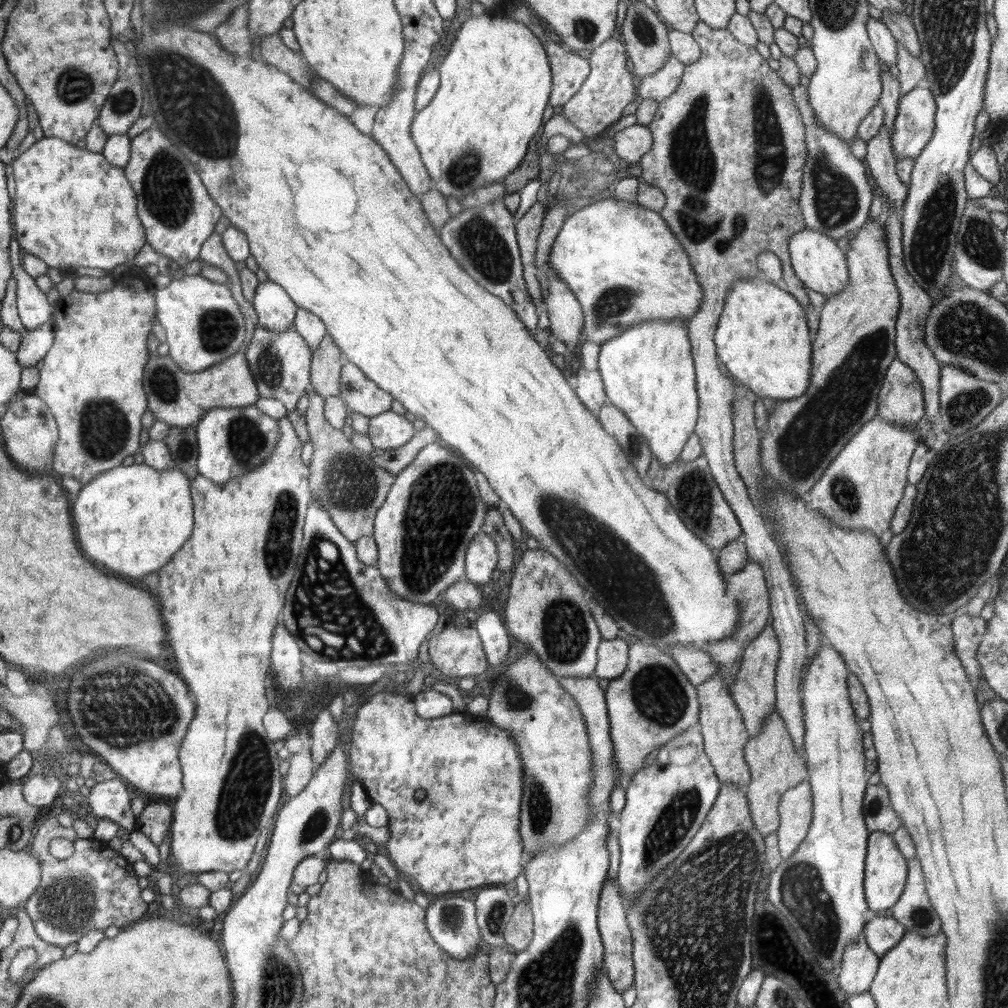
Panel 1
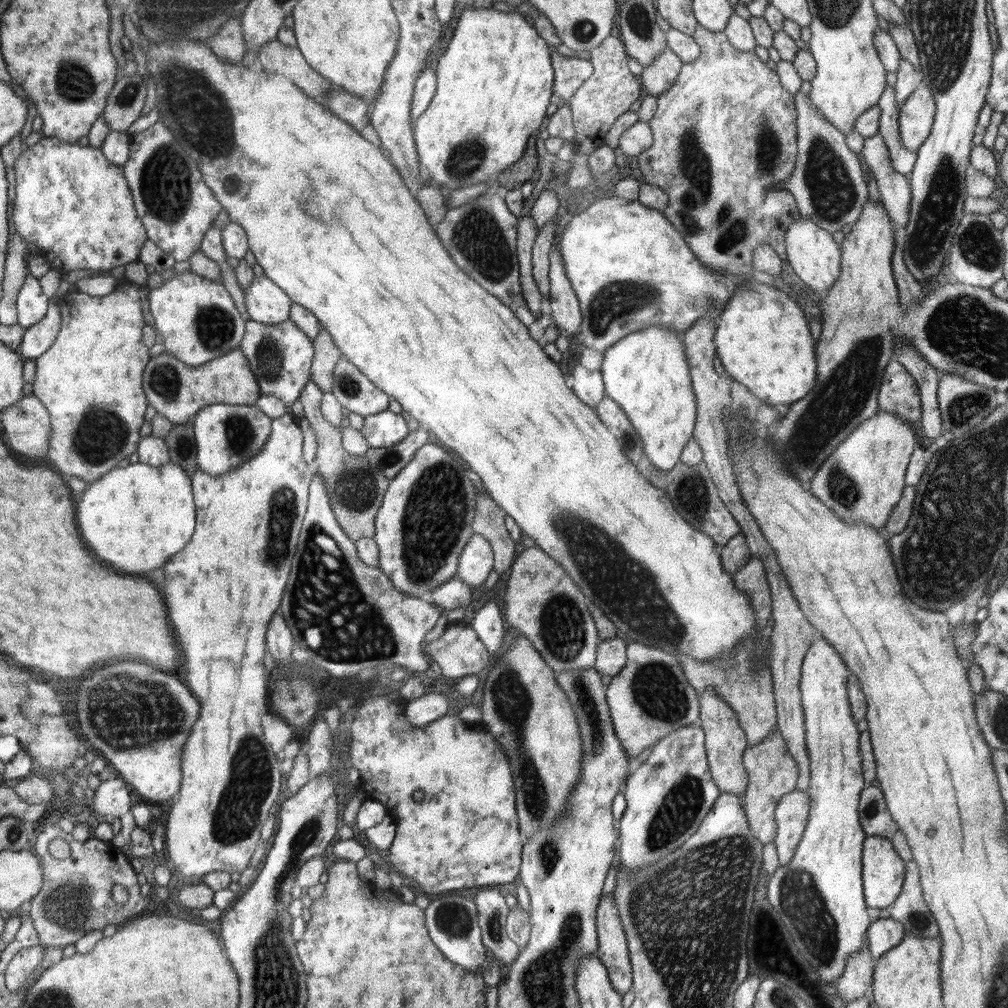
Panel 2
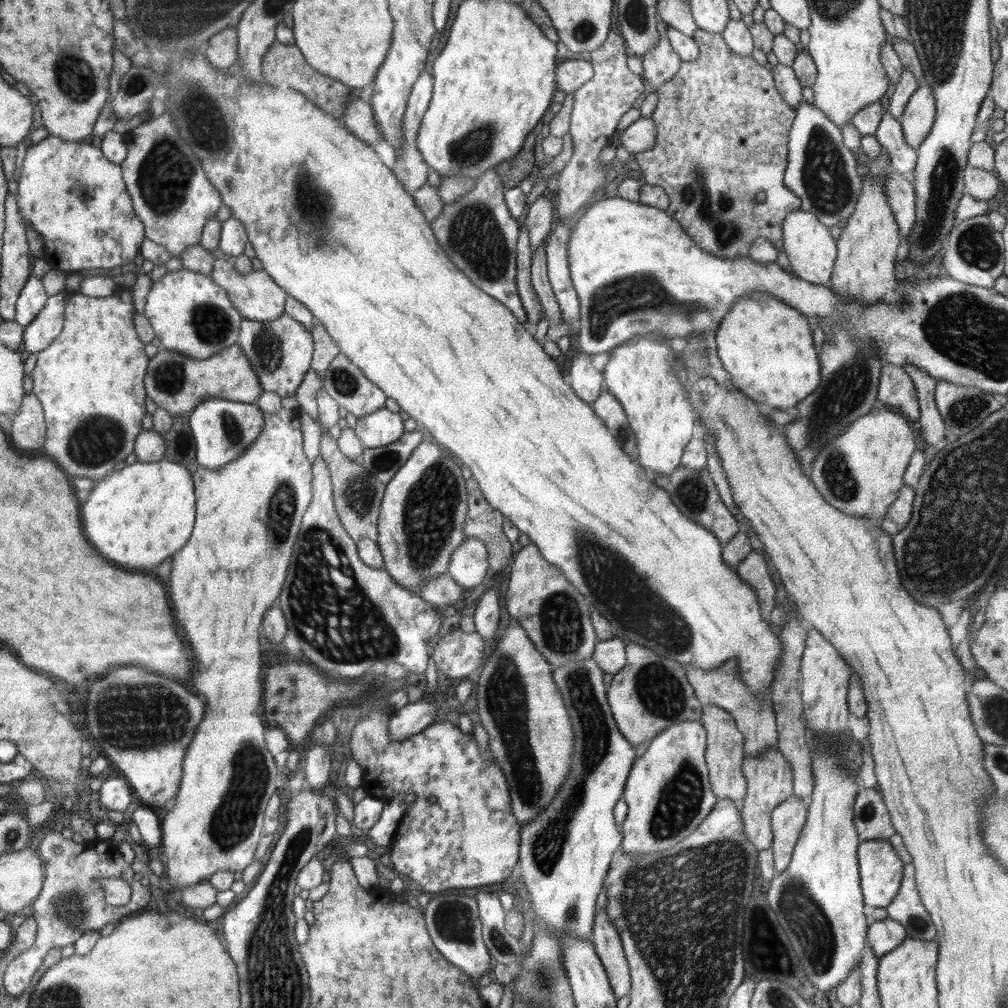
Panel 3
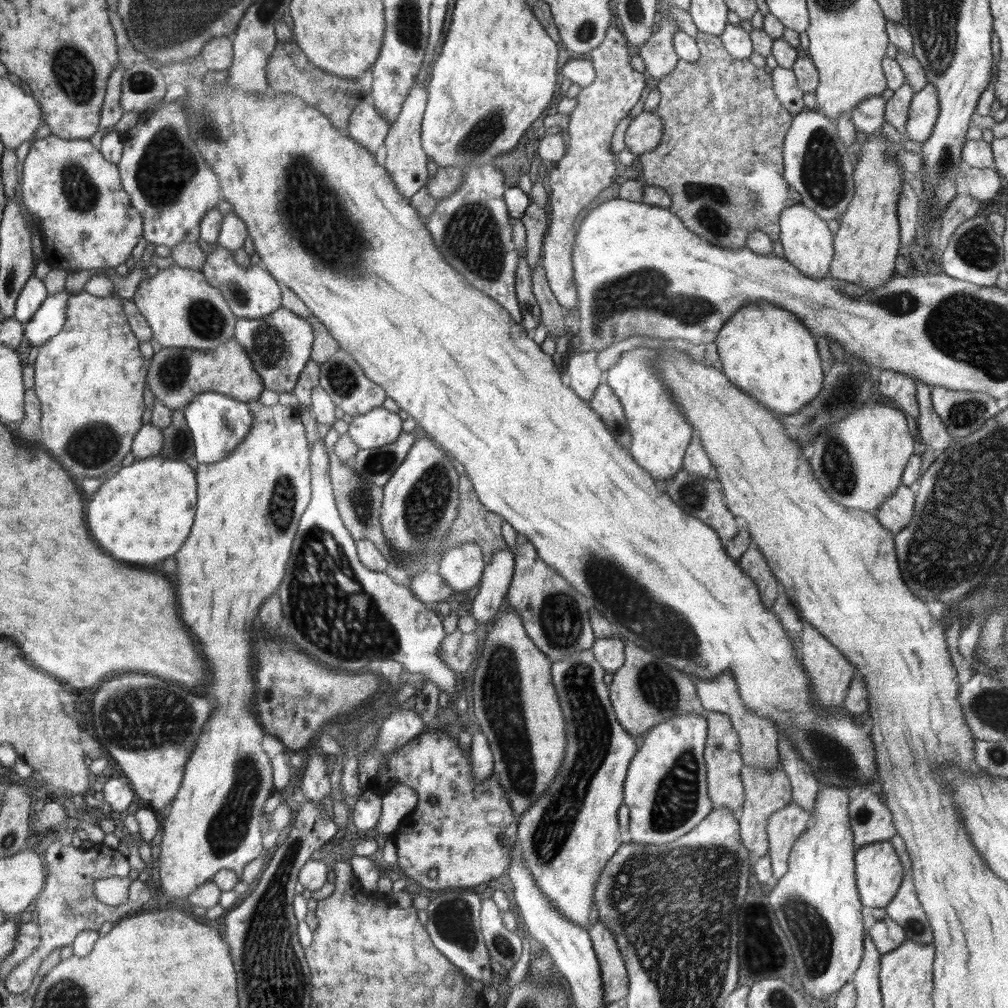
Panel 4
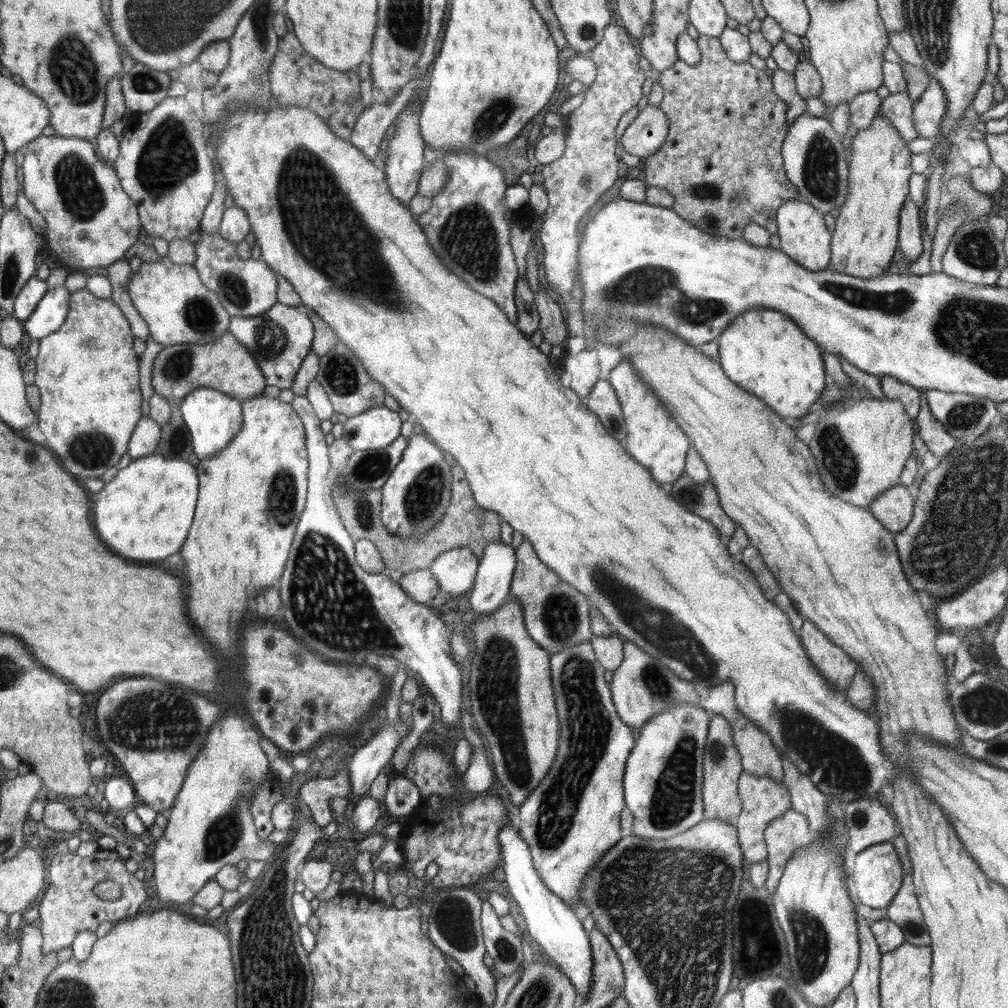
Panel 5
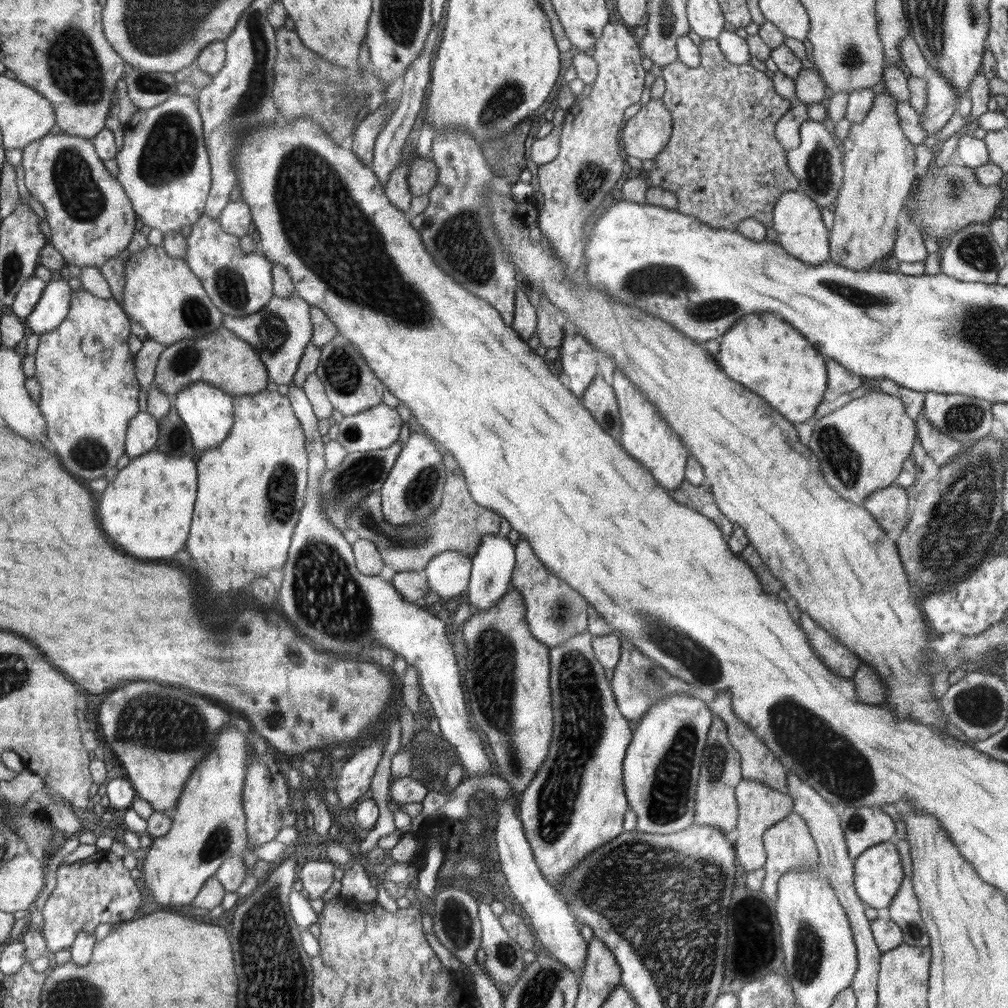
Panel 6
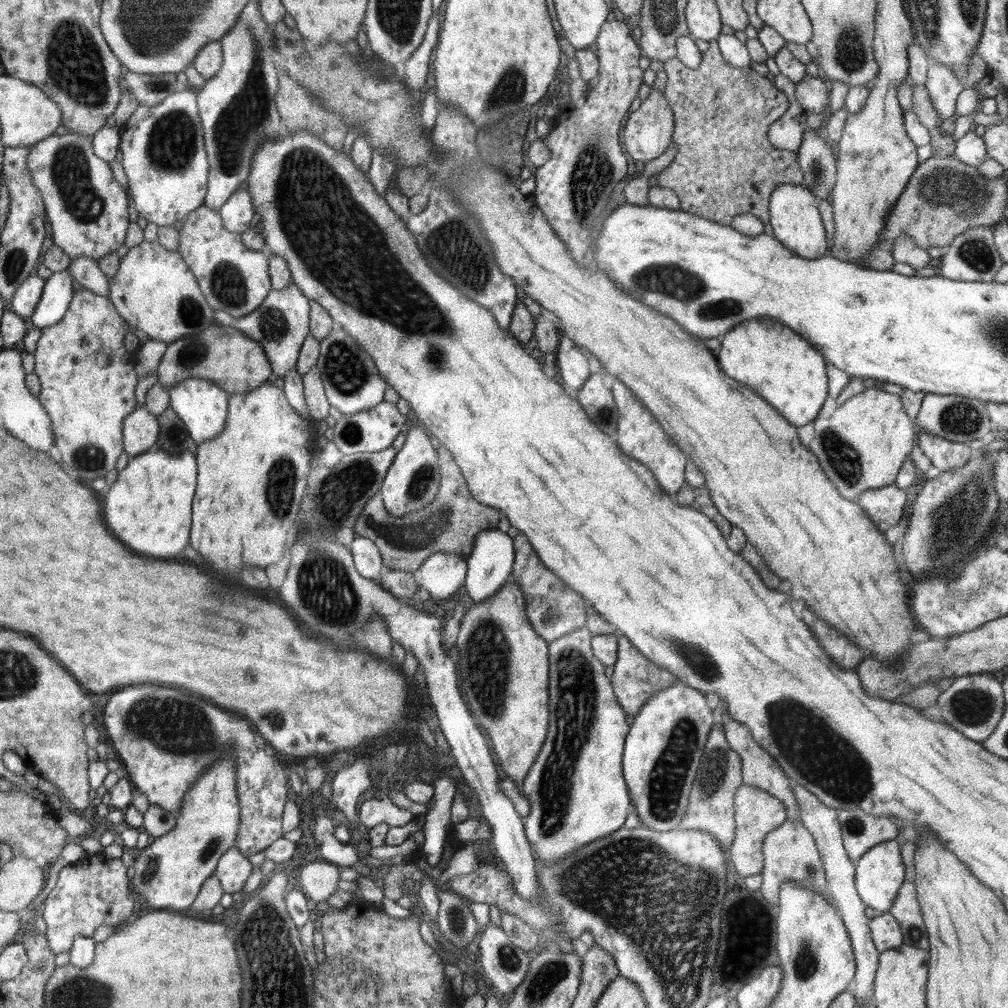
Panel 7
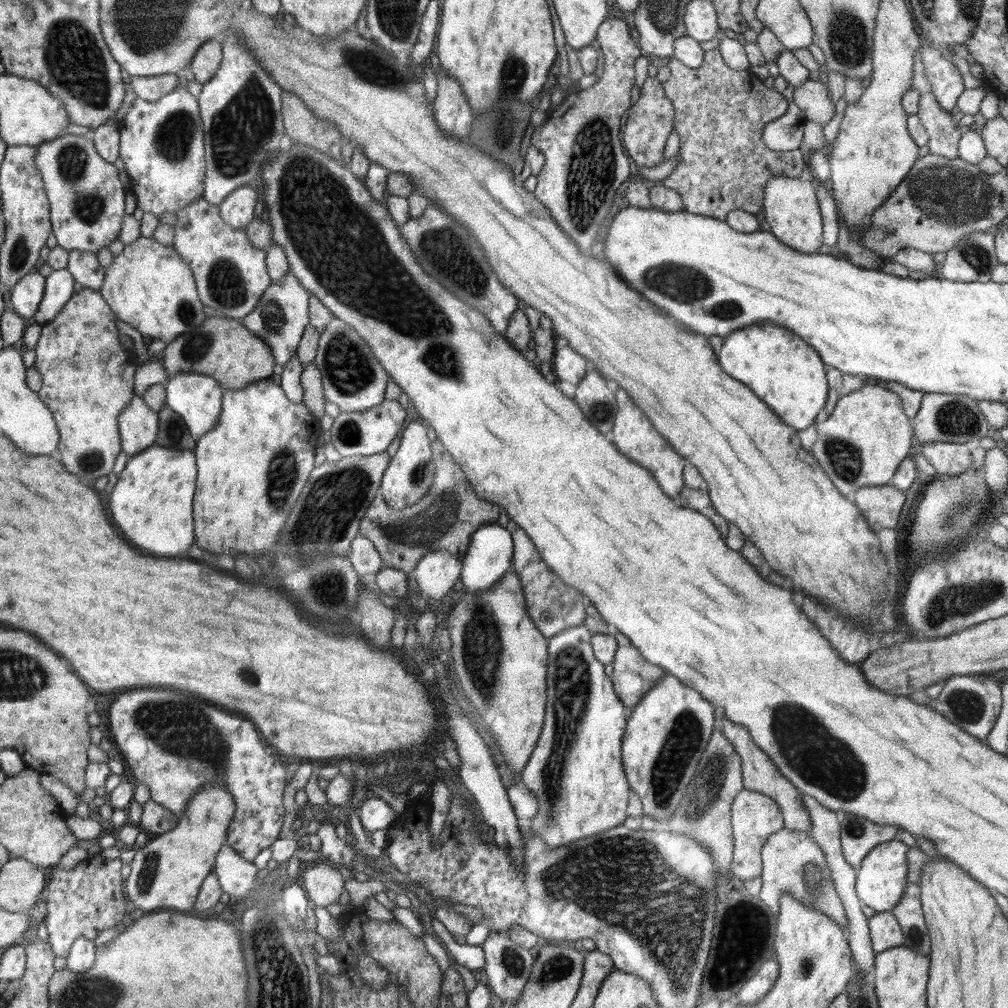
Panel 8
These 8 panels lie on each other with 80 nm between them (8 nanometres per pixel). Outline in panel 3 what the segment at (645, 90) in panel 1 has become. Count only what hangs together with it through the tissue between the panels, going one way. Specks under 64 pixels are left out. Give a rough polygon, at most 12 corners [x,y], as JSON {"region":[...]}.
{"region":[[667,35],[643,56],[641,76],[656,92],[684,61]]}

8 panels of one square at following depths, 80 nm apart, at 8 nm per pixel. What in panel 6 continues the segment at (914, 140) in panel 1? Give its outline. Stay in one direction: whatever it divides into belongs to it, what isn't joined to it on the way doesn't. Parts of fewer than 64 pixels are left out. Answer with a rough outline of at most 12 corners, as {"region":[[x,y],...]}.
{"region":[[935,69],[924,78],[926,112],[920,126],[935,135],[946,126],[958,93]]}

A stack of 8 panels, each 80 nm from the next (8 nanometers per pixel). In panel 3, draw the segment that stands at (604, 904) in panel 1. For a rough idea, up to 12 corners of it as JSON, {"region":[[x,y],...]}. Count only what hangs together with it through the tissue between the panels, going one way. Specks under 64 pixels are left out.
{"region":[[604,909],[591,941],[617,999],[631,991],[622,939]]}

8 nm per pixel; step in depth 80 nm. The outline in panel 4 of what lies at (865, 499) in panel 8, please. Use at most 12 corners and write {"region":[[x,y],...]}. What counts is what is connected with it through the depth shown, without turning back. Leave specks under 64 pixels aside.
{"region":[[900,484],[876,518],[894,535],[914,516],[915,493]]}

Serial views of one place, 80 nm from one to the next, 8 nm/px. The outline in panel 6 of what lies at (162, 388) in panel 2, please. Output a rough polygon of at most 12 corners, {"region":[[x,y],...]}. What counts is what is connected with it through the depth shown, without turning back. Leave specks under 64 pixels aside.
{"region":[[221,326],[166,347],[153,384],[206,382],[229,395],[265,390],[256,349]]}

